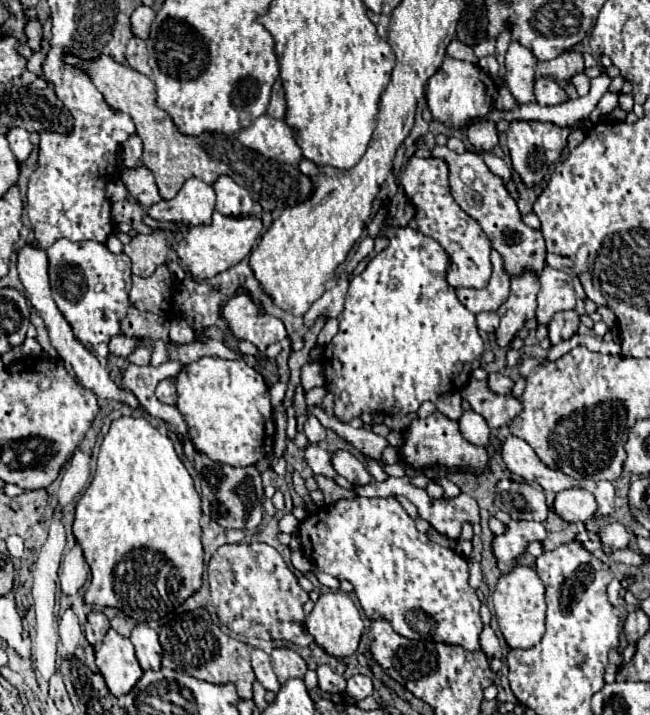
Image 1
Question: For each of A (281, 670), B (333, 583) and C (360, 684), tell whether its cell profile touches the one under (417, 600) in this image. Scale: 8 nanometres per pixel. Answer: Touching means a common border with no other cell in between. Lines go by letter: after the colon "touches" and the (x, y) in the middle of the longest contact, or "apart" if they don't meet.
A: apart
B: touches (326, 572)
C: apart

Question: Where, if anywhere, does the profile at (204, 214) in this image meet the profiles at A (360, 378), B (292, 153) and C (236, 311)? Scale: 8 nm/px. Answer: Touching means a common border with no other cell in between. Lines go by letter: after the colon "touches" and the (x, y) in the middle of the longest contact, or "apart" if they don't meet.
A: apart
B: apart
C: apart

